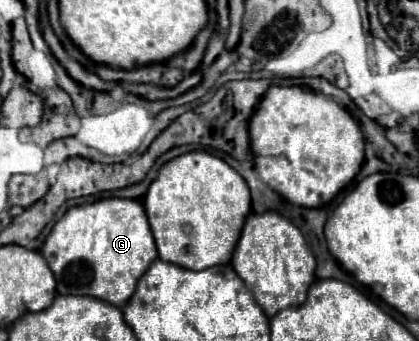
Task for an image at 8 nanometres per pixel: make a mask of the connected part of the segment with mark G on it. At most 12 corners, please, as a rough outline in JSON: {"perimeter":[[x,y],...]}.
{"perimeter":[[142,203],[70,207],[42,255],[60,295],[122,307],[158,251]]}

